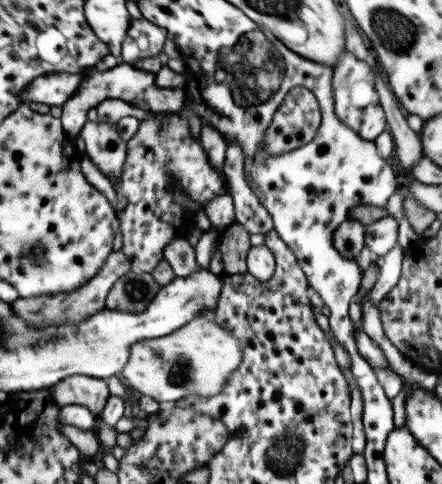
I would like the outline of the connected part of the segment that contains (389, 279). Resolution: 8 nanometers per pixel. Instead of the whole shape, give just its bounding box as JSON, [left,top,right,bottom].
[368,244,405,308]

